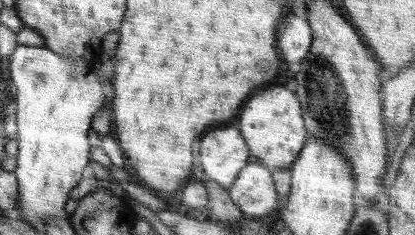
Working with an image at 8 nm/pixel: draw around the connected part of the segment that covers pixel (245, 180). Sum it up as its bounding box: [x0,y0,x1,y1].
[229,160,278,219]

